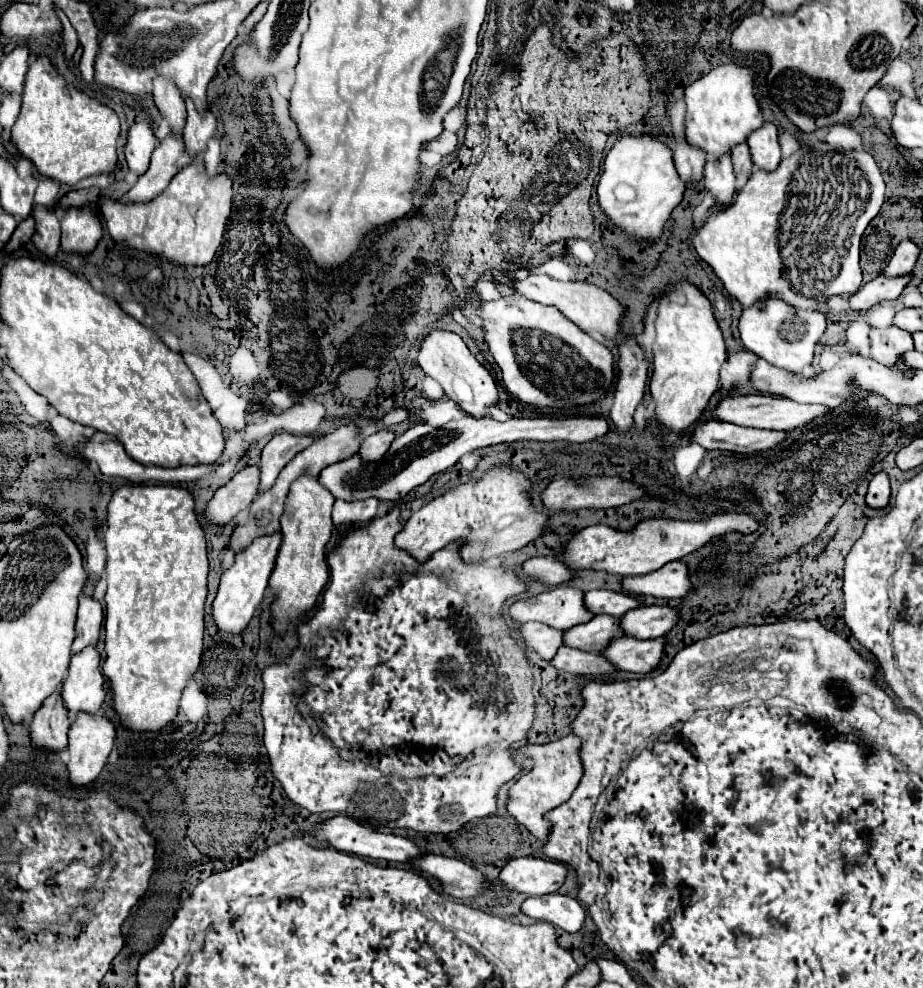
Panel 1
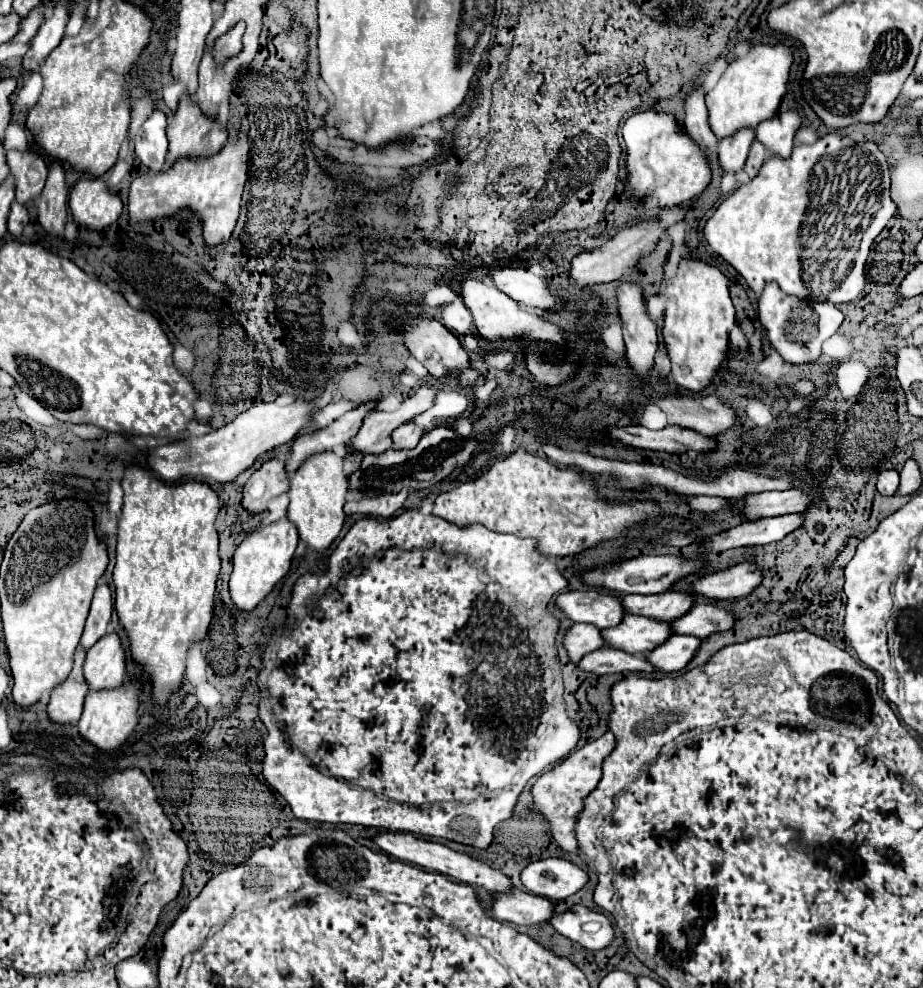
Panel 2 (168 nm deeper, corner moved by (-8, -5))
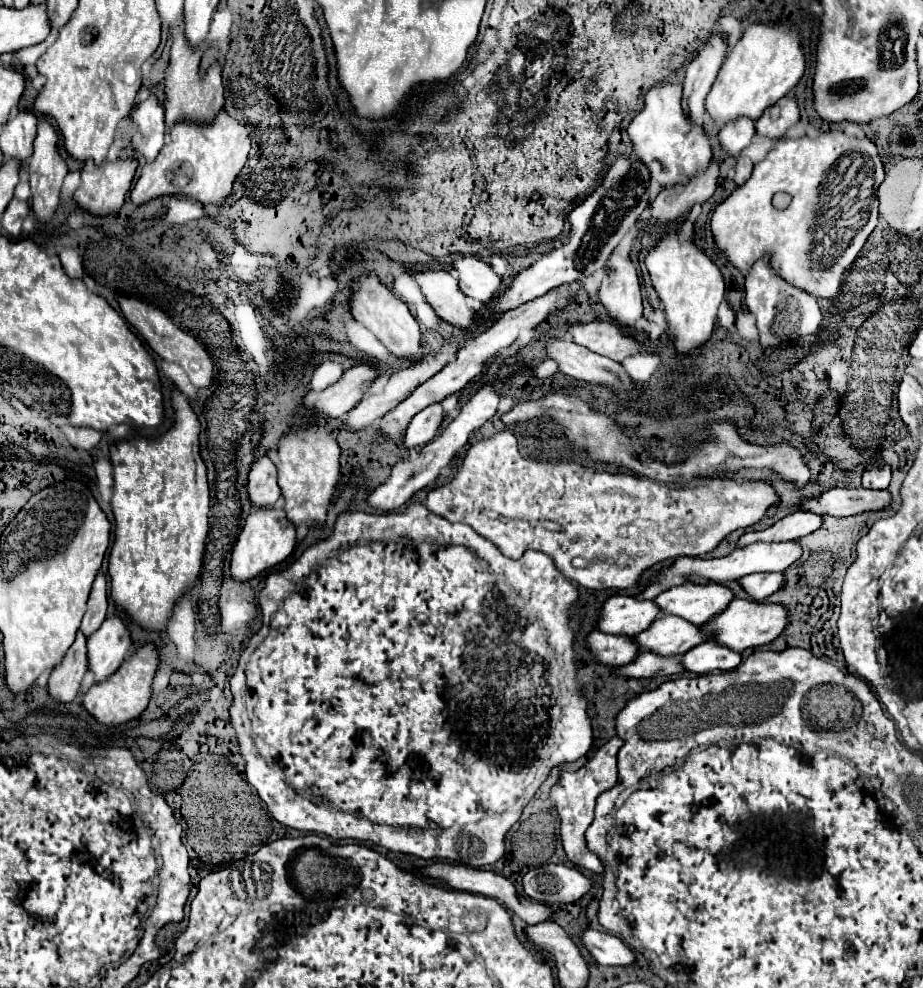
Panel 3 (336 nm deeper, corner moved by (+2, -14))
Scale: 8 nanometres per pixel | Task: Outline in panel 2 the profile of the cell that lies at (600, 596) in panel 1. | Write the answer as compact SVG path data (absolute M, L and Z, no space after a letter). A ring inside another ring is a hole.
M663 592L663 594L627 594L621 600L625 614L647 616L659 622L667 622L671 618L683 616L693 606L693 596L681 592Z

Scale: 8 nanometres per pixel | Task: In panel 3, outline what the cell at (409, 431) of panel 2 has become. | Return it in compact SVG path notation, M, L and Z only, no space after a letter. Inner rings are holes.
M435 403L431 407L425 407L423 411L419 411L405 433L405 447L421 447L425 443L429 443L435 435L437 429L441 427L445 419L445 411L441 407L441 403Z

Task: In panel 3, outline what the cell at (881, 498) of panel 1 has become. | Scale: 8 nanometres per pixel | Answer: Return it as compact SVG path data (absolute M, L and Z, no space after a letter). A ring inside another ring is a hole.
M889 465L871 467L871 469L865 469L865 473L863 473L863 487L867 487L867 489L887 489L889 483L891 483Z

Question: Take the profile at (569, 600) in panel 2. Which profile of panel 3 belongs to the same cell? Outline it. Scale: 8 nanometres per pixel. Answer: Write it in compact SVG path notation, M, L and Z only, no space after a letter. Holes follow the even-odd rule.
M613 595L601 607L599 631L613 635L639 635L639 631L645 631L655 619L659 619L659 615L661 611L655 601Z

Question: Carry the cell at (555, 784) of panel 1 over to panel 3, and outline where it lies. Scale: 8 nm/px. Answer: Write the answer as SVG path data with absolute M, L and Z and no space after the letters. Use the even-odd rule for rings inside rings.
M617 737L609 739L603 747L595 751L593 759L589 759L585 767L581 767L575 773L563 771L559 783L551 789L551 799L555 801L559 817L561 817L561 841L569 861L577 867L585 867L595 873L603 873L605 867L603 867L603 861L593 851L589 851L585 841L585 831L593 823L593 809L595 809L595 801L599 793L609 791L617 783L617 751L621 745L623 745L623 739L617 739Z

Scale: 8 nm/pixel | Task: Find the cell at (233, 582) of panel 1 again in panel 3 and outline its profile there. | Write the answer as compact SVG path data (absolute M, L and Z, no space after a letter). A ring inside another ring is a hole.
M257 507L245 521L241 535L233 547L231 559L231 573L237 581L247 581L257 577L261 571L275 567L277 563L285 561L295 547L295 525L287 519L285 511L273 507Z

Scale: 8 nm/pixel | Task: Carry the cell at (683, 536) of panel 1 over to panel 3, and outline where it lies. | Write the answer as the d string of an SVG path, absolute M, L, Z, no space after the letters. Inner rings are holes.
M795 511L781 521L777 521L773 527L757 533L745 533L739 539L739 547L755 543L755 541L789 541L789 539L801 539L813 531L817 531L823 523L821 515L813 515L811 511Z

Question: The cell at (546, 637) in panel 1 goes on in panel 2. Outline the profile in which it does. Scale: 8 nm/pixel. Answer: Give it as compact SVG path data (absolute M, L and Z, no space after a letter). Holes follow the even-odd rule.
M573 624L563 636L563 648L569 656L569 662L579 662L585 654L605 646L599 628L591 624Z

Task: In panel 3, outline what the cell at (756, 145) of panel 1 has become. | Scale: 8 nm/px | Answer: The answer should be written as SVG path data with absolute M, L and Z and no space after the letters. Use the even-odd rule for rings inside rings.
M783 97L775 107L769 107L755 123L757 133L779 139L799 121L799 103L795 97Z

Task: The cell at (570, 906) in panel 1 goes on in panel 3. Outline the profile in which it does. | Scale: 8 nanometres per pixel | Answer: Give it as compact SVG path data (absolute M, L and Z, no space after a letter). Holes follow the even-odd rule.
M587 929L581 937L583 945L587 947L587 951L591 953L591 957L599 963L599 965L617 965L617 967L629 967L633 965L635 953L633 949L629 949L619 937L603 933L603 931L593 931Z

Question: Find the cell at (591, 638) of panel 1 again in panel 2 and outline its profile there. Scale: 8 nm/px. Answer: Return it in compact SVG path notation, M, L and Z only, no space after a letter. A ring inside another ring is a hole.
M625 616L621 624L601 630L605 646L627 654L643 654L663 644L669 638L669 624L645 616Z

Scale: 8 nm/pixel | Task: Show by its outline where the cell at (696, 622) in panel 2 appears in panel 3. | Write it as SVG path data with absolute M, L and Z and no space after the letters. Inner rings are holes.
M733 599L731 605L717 617L713 617L709 623L705 623L705 629L709 633L715 633L713 641L719 641L735 651L743 651L747 647L761 647L777 639L785 627L789 625L787 621L787 607L775 605L775 603L761 603L753 599Z

